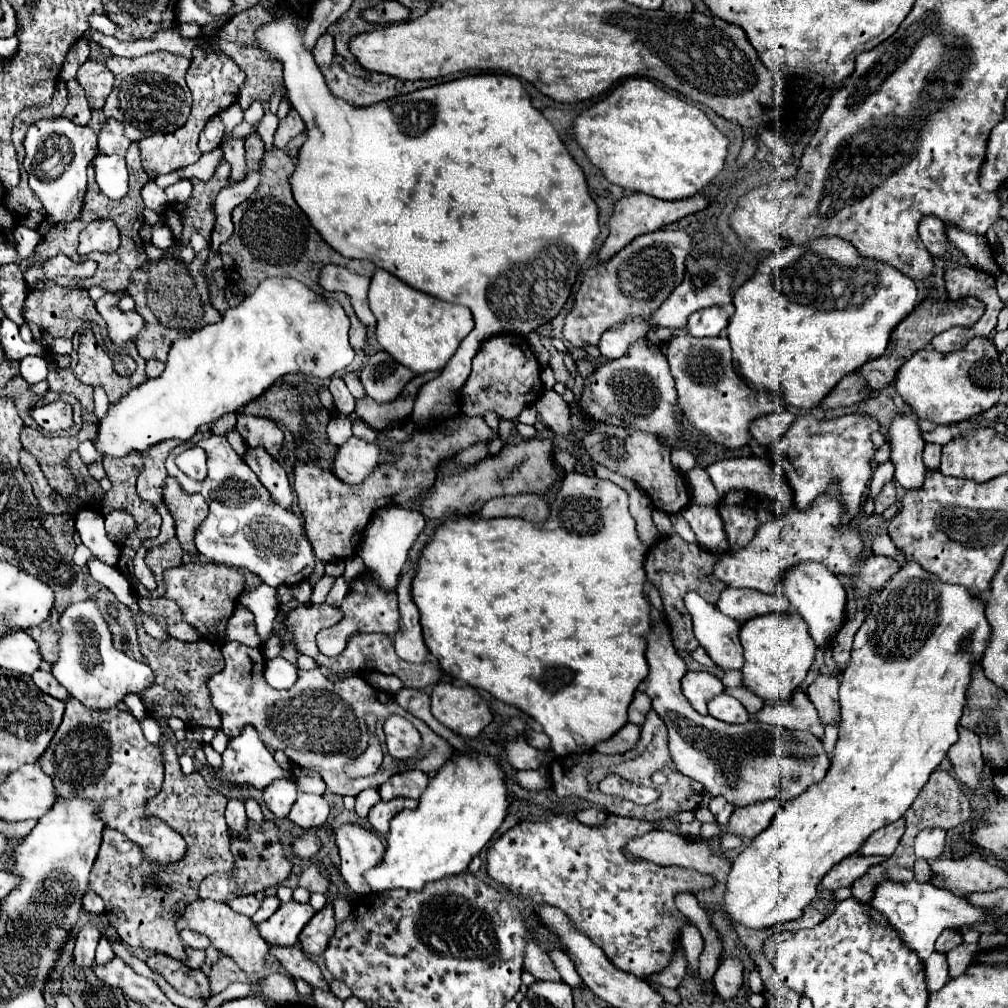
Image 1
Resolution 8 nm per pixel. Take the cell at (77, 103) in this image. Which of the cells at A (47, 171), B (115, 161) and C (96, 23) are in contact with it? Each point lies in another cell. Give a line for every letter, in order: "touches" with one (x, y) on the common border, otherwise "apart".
A: touches (73, 122)
B: apart
C: apart

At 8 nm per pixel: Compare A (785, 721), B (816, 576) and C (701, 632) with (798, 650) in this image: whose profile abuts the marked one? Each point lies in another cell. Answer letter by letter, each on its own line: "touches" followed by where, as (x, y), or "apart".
A: touches (789, 698)
B: touches (807, 626)
C: touches (742, 647)

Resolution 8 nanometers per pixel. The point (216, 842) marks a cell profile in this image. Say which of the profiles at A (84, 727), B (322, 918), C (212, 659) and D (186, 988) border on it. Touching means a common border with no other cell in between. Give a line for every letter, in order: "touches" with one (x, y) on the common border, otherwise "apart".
A: touches (156, 816)
B: apart
C: touches (160, 715)
D: touches (169, 956)

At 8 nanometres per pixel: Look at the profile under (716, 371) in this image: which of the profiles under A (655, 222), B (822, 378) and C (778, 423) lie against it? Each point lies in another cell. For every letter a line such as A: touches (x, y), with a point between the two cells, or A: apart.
A: apart
B: touches (743, 380)
C: touches (758, 417)

